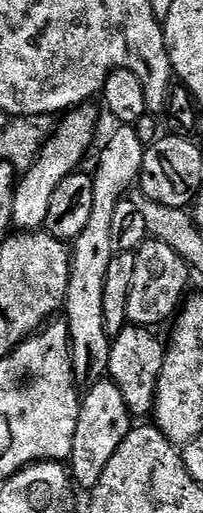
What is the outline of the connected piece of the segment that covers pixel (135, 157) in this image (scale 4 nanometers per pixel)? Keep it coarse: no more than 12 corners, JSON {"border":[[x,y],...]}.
{"border":[[117,126],[92,173],[95,206],[71,244],[63,319],[73,380],[106,379],[104,282],[111,217],[141,179],[147,147]]}

